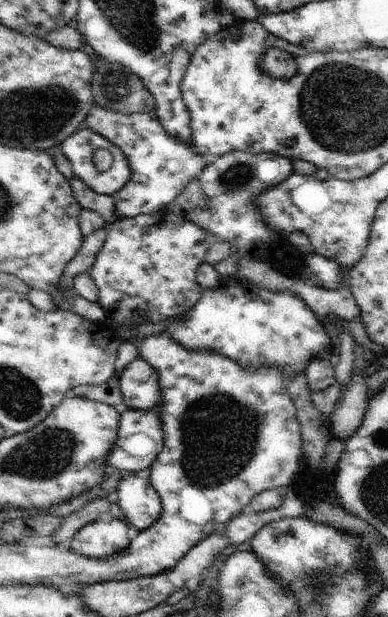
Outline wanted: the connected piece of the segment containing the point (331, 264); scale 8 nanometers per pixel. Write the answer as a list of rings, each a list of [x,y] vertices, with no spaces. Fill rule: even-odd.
[[[231,151],[228,154],[222,155],[206,166],[201,174],[198,176],[200,186],[204,194],[211,198],[211,207],[209,210],[196,209],[194,211],[186,212],[186,218],[190,219],[194,224],[197,224],[201,229],[204,229],[207,234],[214,236],[214,241],[228,241],[238,247],[238,253],[235,256],[230,256],[225,260],[220,261],[215,265],[215,269],[219,272],[221,277],[234,277],[237,272],[236,260],[240,256],[250,256],[262,262],[268,262],[277,270],[284,272],[290,276],[302,278],[305,281],[306,276],[311,275],[314,286],[325,287],[326,289],[338,289],[340,286],[340,269],[341,265],[333,260],[327,259],[325,256],[309,253],[302,253],[294,248],[286,236],[279,232],[272,231],[269,226],[266,226],[265,221],[257,211],[257,205],[253,204],[253,200],[262,193],[265,193],[269,188],[278,186],[284,182],[293,173],[293,161],[289,158],[274,154],[274,153],[258,153],[252,154],[242,151]]]

